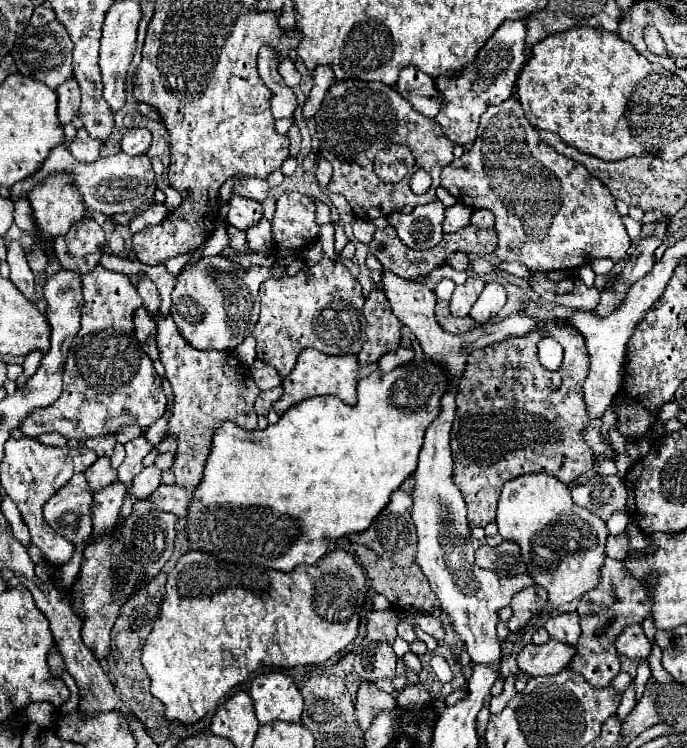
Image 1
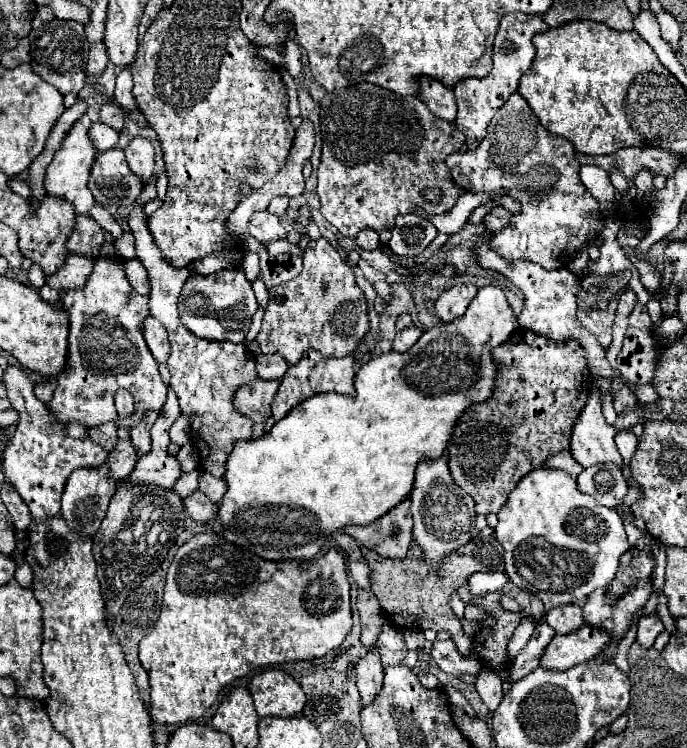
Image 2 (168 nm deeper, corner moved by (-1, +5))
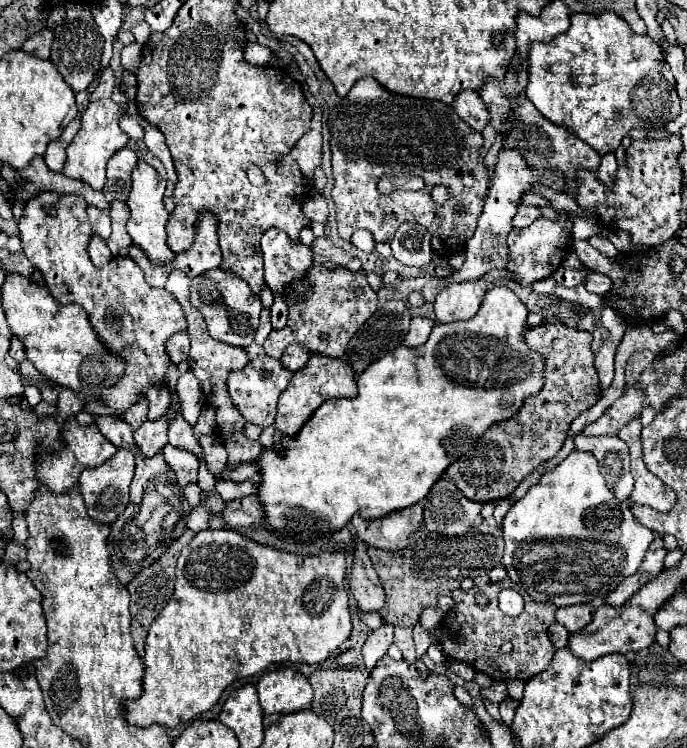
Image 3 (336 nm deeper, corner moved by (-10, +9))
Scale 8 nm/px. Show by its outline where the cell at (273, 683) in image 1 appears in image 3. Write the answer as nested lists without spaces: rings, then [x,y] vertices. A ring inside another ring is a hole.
[[[296,668],[264,672],[256,684],[264,714],[290,714],[306,710],[314,698],[312,686]]]

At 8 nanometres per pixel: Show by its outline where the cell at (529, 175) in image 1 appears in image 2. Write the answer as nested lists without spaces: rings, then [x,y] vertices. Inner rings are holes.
[[[517,92],[497,110],[489,124],[489,136],[479,144],[477,150],[469,152],[455,152],[447,156],[447,166],[451,170],[451,176],[457,180],[457,184],[467,192],[493,192],[493,190],[507,190],[511,198],[521,202],[521,214],[513,216],[511,224],[493,234],[491,248],[501,254],[505,260],[529,260],[545,270],[559,270],[567,268],[569,262],[573,262],[577,250],[583,244],[591,244],[603,230],[603,220],[599,216],[599,204],[597,200],[587,192],[579,178],[579,160],[575,158],[573,144],[567,142],[561,136],[555,136],[547,132],[539,120],[535,120],[535,114],[531,112],[529,104],[519,96]]]

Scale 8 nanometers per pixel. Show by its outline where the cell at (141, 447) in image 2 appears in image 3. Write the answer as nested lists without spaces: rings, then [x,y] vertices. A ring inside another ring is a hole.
[[[150,388],[146,392],[148,400],[148,420],[158,420],[168,408],[168,388]]]

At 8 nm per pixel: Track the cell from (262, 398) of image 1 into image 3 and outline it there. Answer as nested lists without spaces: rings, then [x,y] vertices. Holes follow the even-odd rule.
[[[264,354],[264,356],[250,360],[244,370],[228,376],[228,390],[230,390],[232,402],[236,404],[240,414],[246,418],[246,422],[266,428],[266,426],[274,424],[278,396],[286,390],[290,378],[292,378],[292,372],[288,372],[278,360]]]

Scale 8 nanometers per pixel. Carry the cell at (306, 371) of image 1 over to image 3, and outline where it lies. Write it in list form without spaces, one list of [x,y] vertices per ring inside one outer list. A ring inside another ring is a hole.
[[[312,354],[308,364],[294,372],[288,388],[280,394],[278,400],[278,416],[276,416],[276,436],[274,436],[274,448],[280,448],[280,436],[282,434],[290,434],[294,436],[302,424],[308,420],[308,416],[328,398],[354,398],[358,394],[358,386],[356,386],[356,374],[352,370],[352,366],[346,360],[338,360],[338,358],[330,358],[324,354]]]

